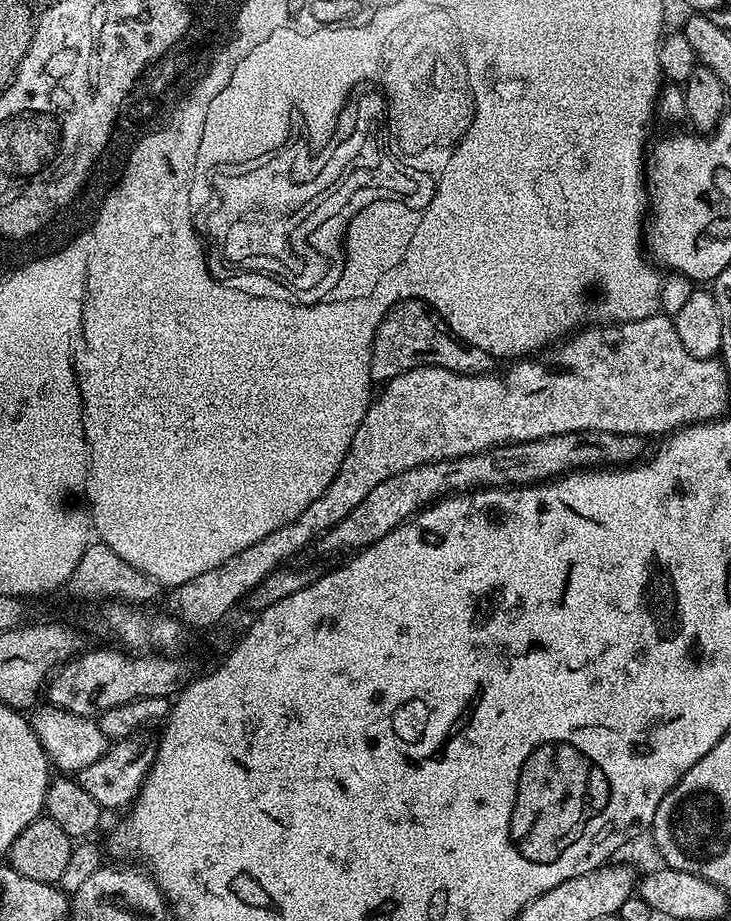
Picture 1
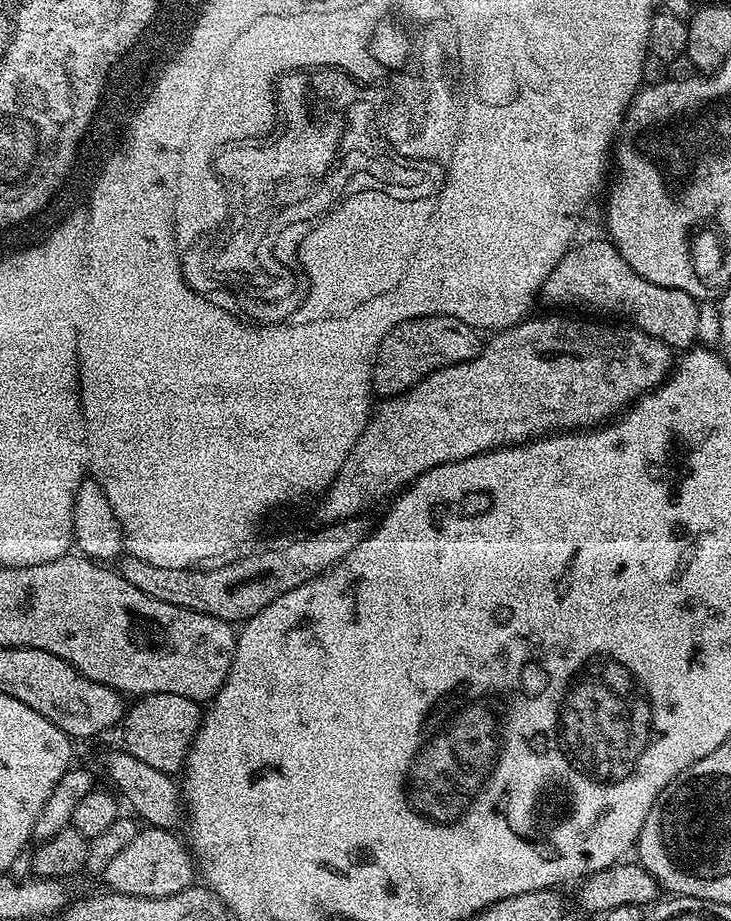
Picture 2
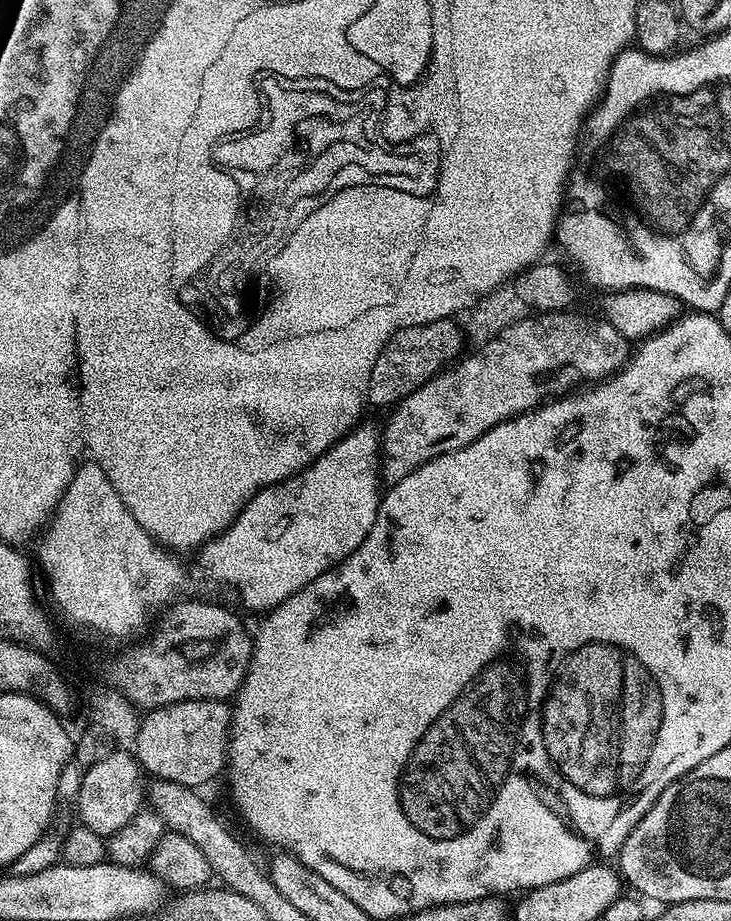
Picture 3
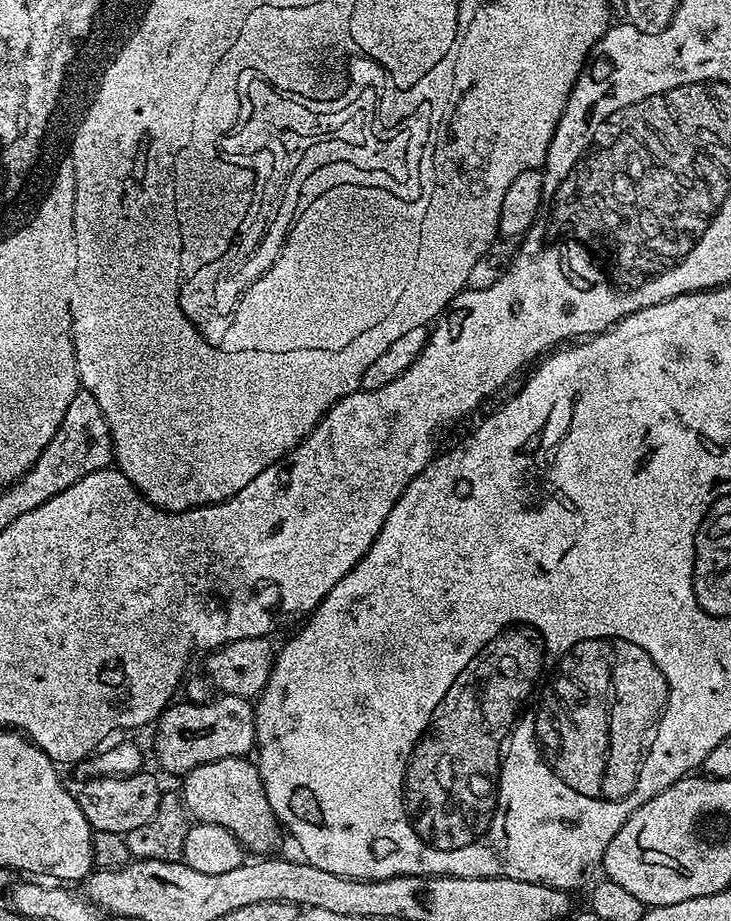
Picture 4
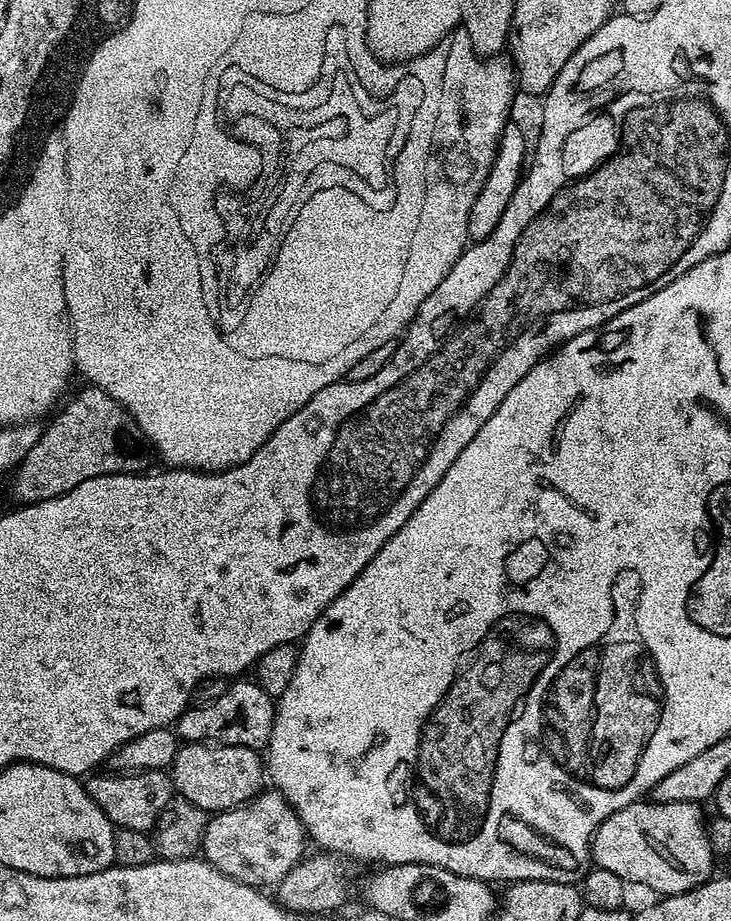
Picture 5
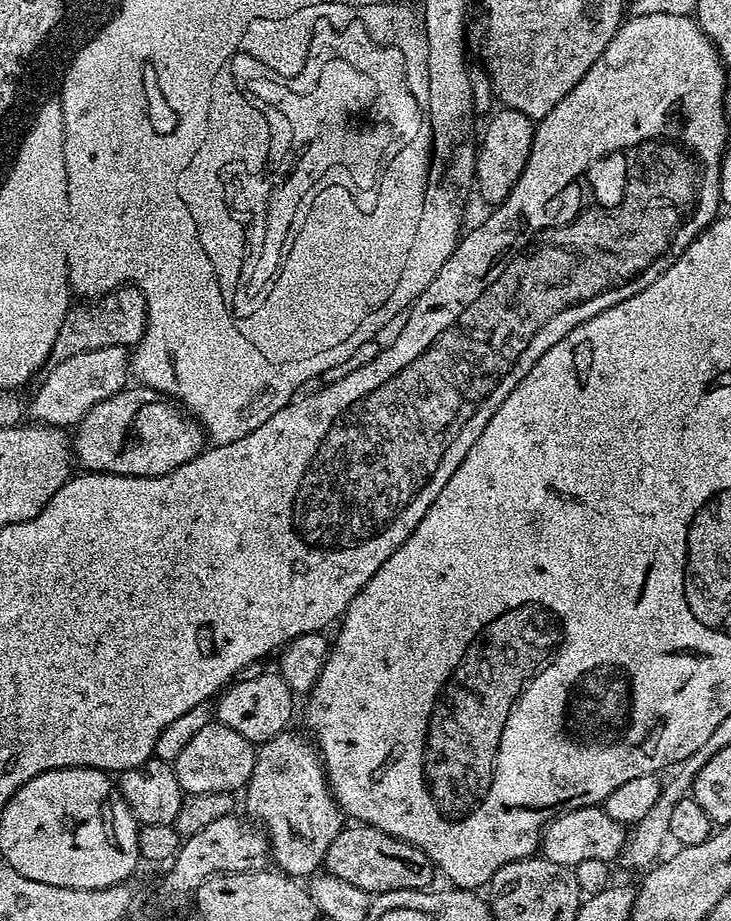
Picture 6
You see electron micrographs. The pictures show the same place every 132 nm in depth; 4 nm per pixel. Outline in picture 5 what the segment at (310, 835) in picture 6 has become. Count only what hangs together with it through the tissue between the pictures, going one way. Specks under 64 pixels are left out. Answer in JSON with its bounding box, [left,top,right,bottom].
[202,790,306,889]

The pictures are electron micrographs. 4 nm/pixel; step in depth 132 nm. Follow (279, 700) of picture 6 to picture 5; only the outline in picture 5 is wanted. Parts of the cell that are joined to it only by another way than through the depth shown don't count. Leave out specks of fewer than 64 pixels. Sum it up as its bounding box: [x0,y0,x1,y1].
[174,678,276,750]

